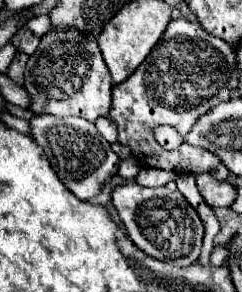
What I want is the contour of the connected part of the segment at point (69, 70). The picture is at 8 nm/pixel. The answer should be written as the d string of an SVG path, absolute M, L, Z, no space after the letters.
M66 28L62 32L50 30L42 36L36 52L28 58L28 66L24 72L24 88L32 96L32 110L36 114L52 114L52 116L80 116L90 122L96 122L98 116L108 116L110 100L112 100L112 80L110 72L104 64L102 52L94 36L82 36L76 28Z

